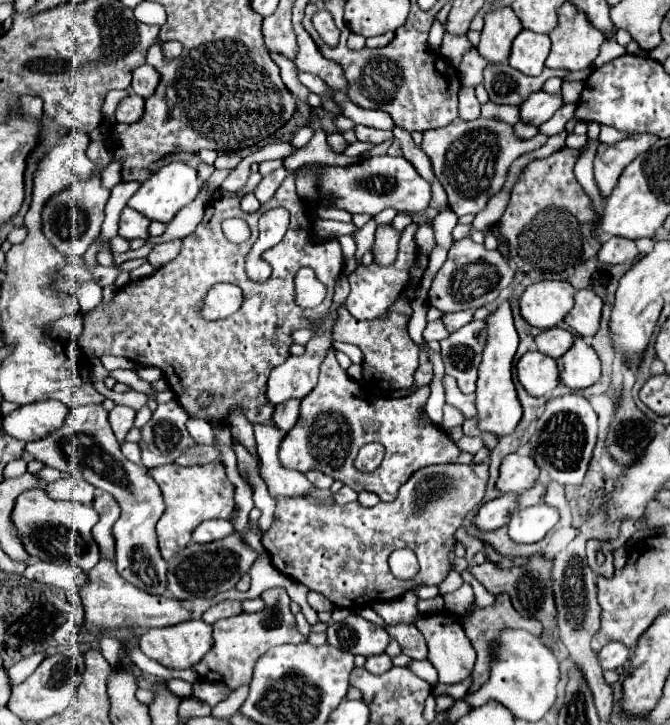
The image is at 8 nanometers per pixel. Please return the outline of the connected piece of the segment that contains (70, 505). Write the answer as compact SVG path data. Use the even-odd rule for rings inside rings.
M44 489L22 491L12 509L12 523L22 539L22 545L30 557L40 557L42 561L70 561L82 571L90 571L100 561L100 549L92 539L92 527L98 521L98 513L90 505L76 501L54 501Z

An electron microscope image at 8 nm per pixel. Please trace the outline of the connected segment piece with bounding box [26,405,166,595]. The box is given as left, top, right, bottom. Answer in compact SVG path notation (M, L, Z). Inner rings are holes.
M86 405L72 409L60 429L48 433L48 437L26 443L26 451L30 451L34 459L42 461L44 465L80 475L94 487L114 495L122 509L120 519L112 527L112 535L116 541L118 573L142 591L164 595L166 561L160 555L156 537L156 523L164 513L162 493L144 465L126 461L126 457L120 453L120 443L110 429L108 413L104 411L104 407Z

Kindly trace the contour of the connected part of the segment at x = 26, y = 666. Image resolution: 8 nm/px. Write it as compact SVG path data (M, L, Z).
M34 653L34 655L22 659L20 663L12 665L12 667L8 669L8 675L12 677L12 683L16 685L16 683L24 681L24 679L26 679L26 677L28 677L40 663L42 663L42 659L46 659L46 657L48 657L46 653Z

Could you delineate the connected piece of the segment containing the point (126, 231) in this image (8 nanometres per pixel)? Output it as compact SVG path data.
M126 207L122 211L122 217L120 217L118 235L124 237L124 239L136 239L136 237L146 239L148 237L148 225L150 225L150 221L144 215L140 215L134 209Z

